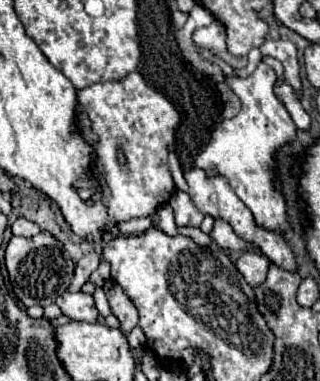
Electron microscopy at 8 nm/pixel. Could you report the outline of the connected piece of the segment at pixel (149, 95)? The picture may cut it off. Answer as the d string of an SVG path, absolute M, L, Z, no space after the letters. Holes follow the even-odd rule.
M129 73L121 81L95 83L77 91L77 97L91 119L91 129L99 137L97 157L111 193L105 203L109 207L109 225L155 213L175 189L167 167L167 147L175 141L175 129L181 121L175 105L149 87L139 73ZM117 147L123 149L127 165L119 165Z

